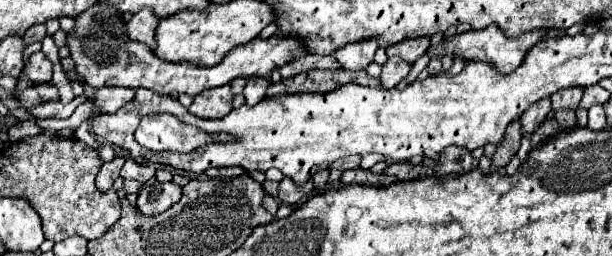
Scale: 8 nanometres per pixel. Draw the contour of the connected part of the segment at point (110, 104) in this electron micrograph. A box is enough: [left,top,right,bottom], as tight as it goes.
[92,87,134,113]

